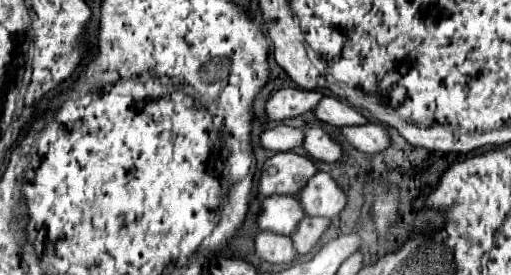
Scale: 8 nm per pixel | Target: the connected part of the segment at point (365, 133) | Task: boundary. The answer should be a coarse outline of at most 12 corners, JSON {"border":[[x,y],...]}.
{"border":[[381,123],[341,127],[345,141],[361,153],[389,145]]}

